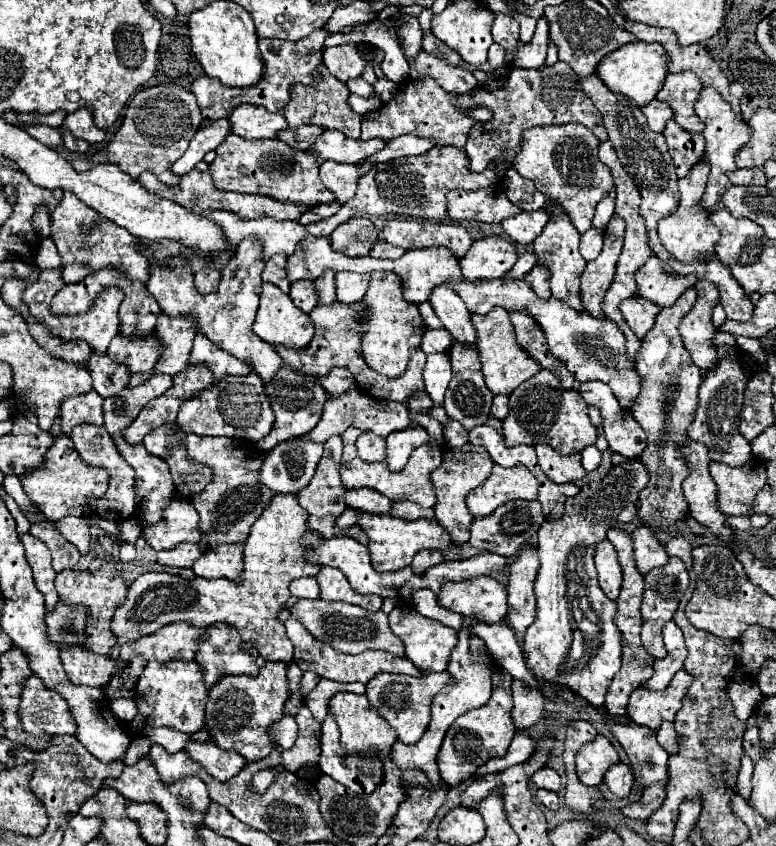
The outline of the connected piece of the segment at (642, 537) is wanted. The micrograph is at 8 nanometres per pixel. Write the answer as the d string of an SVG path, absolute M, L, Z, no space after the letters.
M637 527L631 533L633 547L635 547L635 565L641 575L647 575L651 569L661 567L669 561L669 555L665 553L663 545L657 541L655 533L649 527Z

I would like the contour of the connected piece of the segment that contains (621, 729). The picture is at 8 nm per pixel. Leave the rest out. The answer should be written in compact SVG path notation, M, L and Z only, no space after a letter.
M605 717L613 737L627 751L635 781L641 789L653 783L667 783L667 751L657 743L655 731L635 723L615 723Z

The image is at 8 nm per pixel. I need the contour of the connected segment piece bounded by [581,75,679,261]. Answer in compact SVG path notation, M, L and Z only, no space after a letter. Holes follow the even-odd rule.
M589 75L589 77L581 79L581 89L593 101L593 105L599 109L599 113L603 115L603 123L605 123L605 129L609 133L609 141L615 147L621 165L625 167L625 171L631 175L631 179L635 181L635 185L641 191L643 199L641 199L639 213L647 225L649 247L653 249L653 253L657 257L661 257L661 261L671 261L671 255L665 251L665 247L661 245L661 241L657 237L657 221L661 217L667 217L677 208L679 177L675 173L675 165L673 165L671 155L667 151L667 143L665 143L663 133L651 131L641 109L631 99L611 93L597 75ZM645 181L647 181L647 185L645 185Z

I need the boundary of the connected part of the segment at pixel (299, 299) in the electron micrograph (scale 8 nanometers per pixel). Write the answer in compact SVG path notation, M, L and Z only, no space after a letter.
M297 281L291 283L291 299L295 307L299 307L305 313L311 313L313 307L317 307L317 295L315 295L315 285L311 281Z

